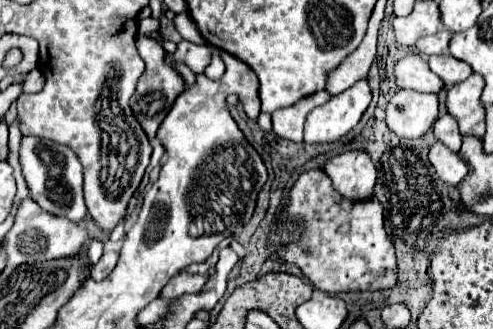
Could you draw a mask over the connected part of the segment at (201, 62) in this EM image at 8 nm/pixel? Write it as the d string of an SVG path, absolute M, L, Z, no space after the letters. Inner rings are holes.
M181 41L177 45L177 51L173 55L167 57L167 63L173 65L173 61L181 61L185 65L189 65L189 69L193 73L203 73L205 67L211 61L211 47L209 45L195 45L189 41Z

